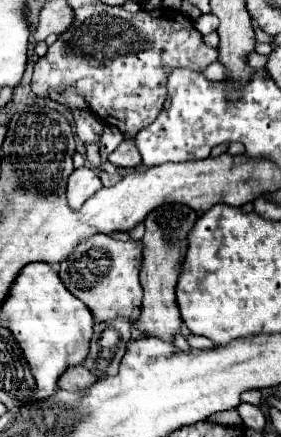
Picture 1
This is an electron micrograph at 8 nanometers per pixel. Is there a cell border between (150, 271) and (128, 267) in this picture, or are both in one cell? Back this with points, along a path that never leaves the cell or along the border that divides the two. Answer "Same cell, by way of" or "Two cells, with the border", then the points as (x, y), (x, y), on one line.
Two cells, with the border (132, 323), (136, 322), (139, 319), (142, 306), (142, 299), (144, 296), (144, 290), (140, 283), (140, 271), (143, 261), (141, 241)

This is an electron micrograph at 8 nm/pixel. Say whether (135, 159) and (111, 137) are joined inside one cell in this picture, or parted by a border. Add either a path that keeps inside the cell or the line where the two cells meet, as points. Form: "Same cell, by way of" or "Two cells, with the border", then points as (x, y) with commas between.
Two cells, with the border (108, 159), (109, 154), (112, 154), (119, 147), (119, 144), (124, 139)

